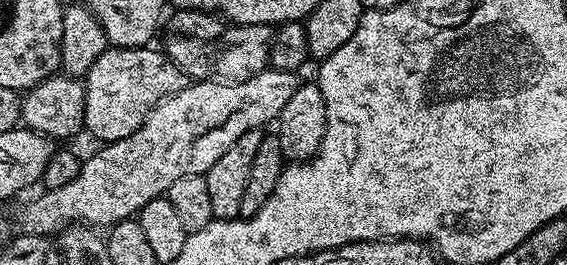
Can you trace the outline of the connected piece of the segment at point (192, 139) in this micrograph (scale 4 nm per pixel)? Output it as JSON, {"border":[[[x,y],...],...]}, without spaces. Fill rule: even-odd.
{"border":[[[270,66],[253,74],[253,78],[245,78],[245,82],[228,84],[208,78],[202,82],[188,83],[177,94],[164,98],[145,118],[142,126],[129,134],[129,138],[112,140],[99,146],[88,160],[84,159],[80,163],[79,173],[77,178],[73,178],[73,182],[65,182],[65,186],[60,188],[40,191],[36,200],[29,201],[20,210],[18,231],[25,236],[50,237],[56,230],[76,222],[88,226],[110,226],[120,220],[132,219],[142,210],[145,202],[166,194],[169,186],[177,182],[177,178],[185,178],[189,174],[206,174],[213,162],[217,162],[217,158],[221,158],[221,154],[225,154],[225,150],[229,150],[229,146],[233,146],[233,142],[237,142],[241,134],[254,128],[266,129],[270,120],[271,123],[278,121],[281,110],[285,110],[289,98],[297,94],[300,83],[299,72],[286,72]]]}

